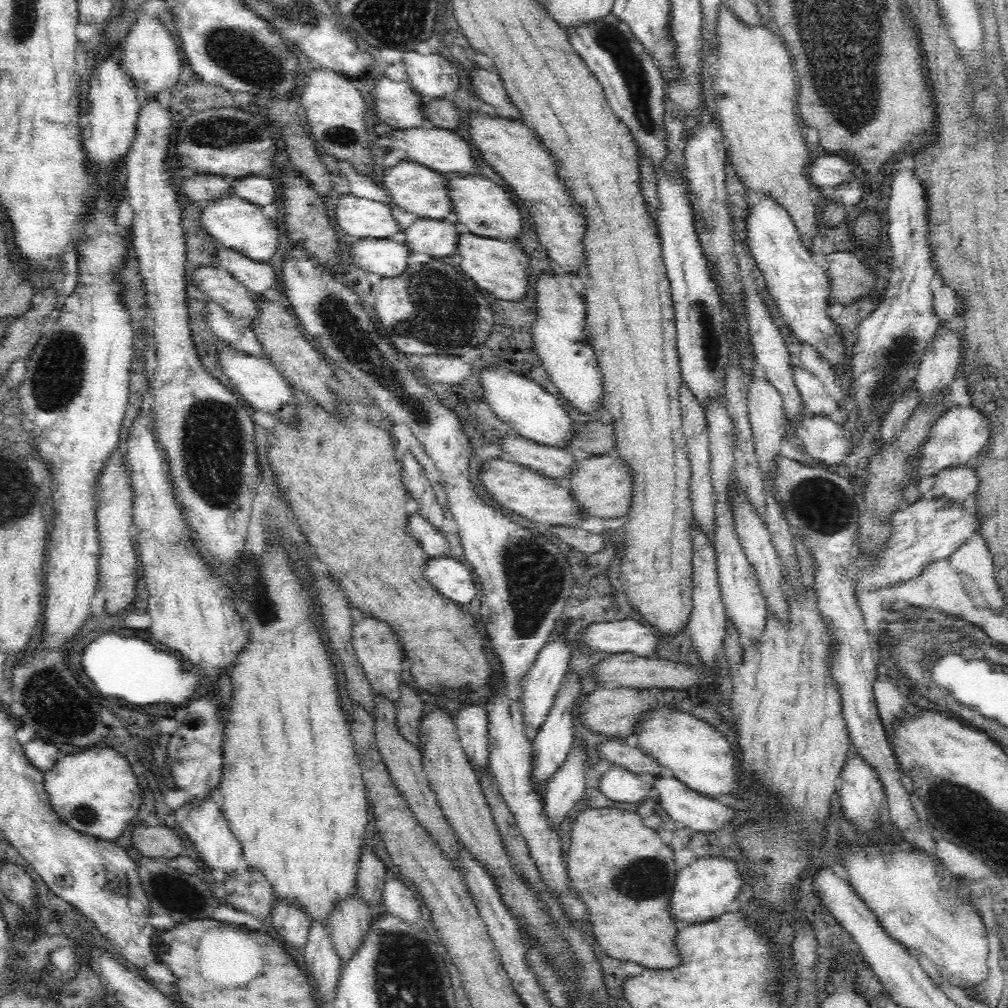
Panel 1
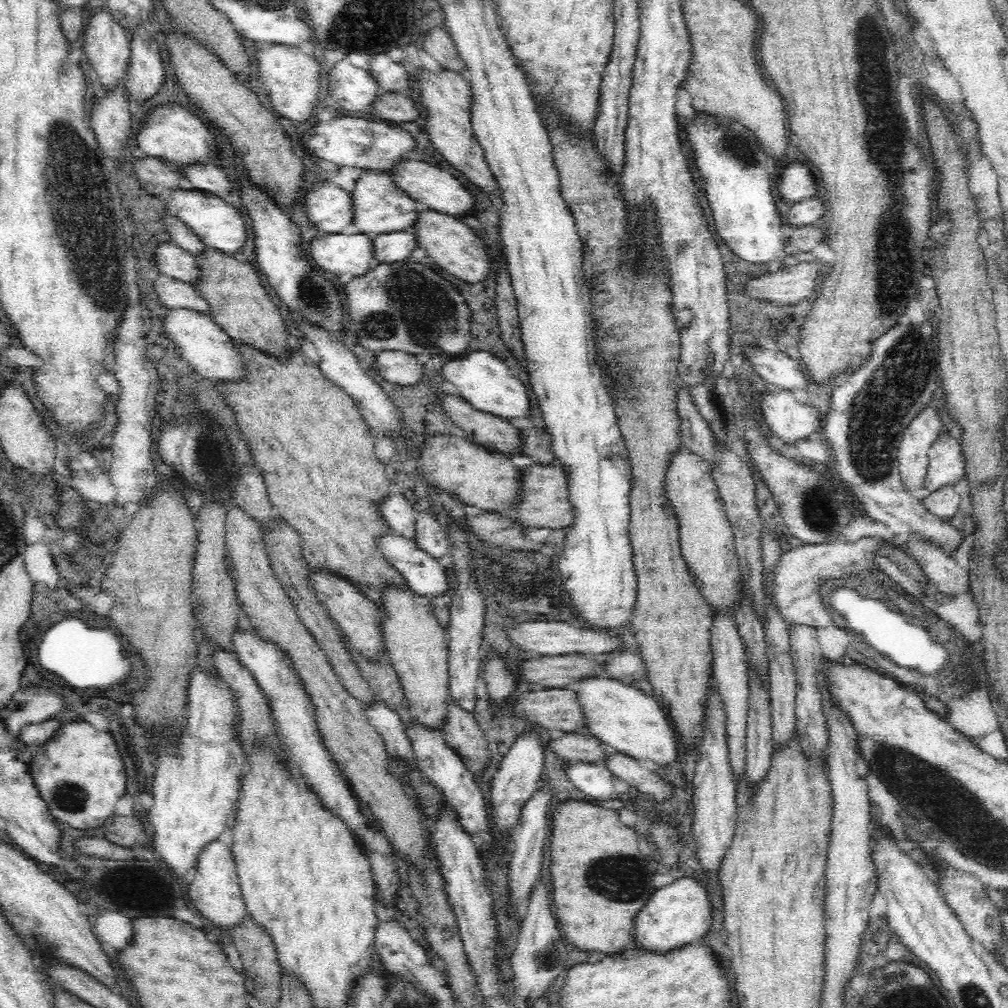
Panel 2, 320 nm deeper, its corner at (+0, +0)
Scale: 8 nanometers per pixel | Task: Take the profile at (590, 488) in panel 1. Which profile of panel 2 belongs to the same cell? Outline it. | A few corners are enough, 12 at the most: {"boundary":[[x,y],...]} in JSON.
{"boundary":[[526,466],[511,518],[527,528],[573,524],[562,466]]}

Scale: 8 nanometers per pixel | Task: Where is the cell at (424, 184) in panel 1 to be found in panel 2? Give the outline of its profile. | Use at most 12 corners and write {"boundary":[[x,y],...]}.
{"boundary":[[363,171],[352,223],[371,239],[413,230],[419,210],[385,172]]}

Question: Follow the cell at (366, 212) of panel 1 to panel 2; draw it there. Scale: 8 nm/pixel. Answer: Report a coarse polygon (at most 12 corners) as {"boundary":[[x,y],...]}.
{"boundary":[[329,176],[304,192],[316,236],[352,224],[352,197]]}

